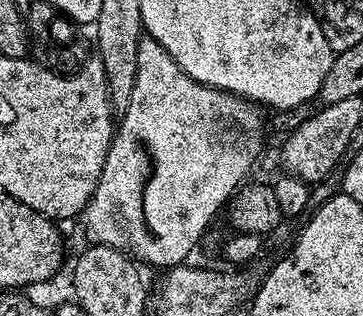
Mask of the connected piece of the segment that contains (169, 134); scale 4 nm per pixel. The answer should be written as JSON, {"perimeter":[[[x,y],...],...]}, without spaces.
{"perimeter":[[[147,34],[142,35],[139,42],[139,66],[135,74],[135,90],[131,90],[131,102],[127,102],[127,110],[116,125],[97,189],[89,199],[89,204],[83,213],[85,232],[89,235],[88,243],[90,245],[108,244],[111,248],[128,250],[142,265],[143,263],[154,264],[155,267],[161,268],[160,270],[168,270],[186,263],[190,259],[188,256],[196,250],[201,235],[208,230],[209,223],[216,218],[217,211],[220,208],[222,211],[238,189],[246,183],[245,175],[252,170],[253,163],[261,156],[261,112],[262,109],[258,105],[243,96],[195,82],[177,65],[175,58],[171,58],[171,54],[167,54],[167,50],[159,46],[159,42],[155,42]]]}

